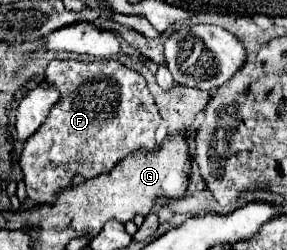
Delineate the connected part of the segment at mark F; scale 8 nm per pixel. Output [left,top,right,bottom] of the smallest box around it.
[20,59,160,205]

